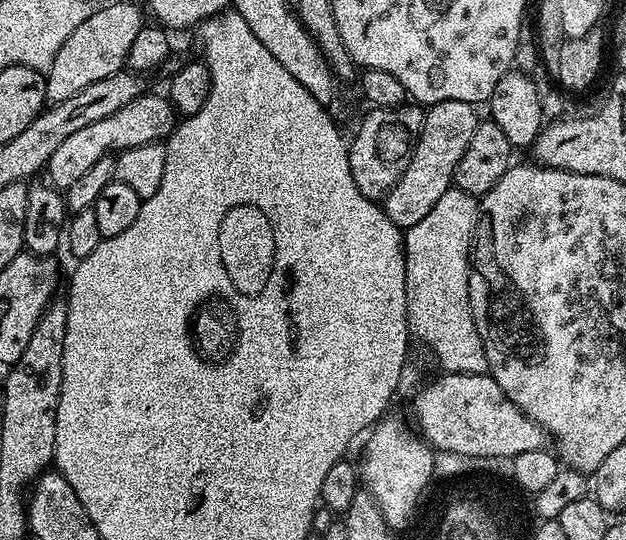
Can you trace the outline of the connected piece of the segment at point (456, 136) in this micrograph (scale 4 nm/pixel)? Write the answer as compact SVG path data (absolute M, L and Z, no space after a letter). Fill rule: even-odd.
M454 100L428 105L421 138L413 147L407 170L403 170L399 182L395 182L383 201L385 217L395 222L397 229L406 230L421 222L444 192L454 187L455 166L459 166L459 158L463 158L463 150L467 150L471 134L475 134L479 123L477 112L474 105Z

